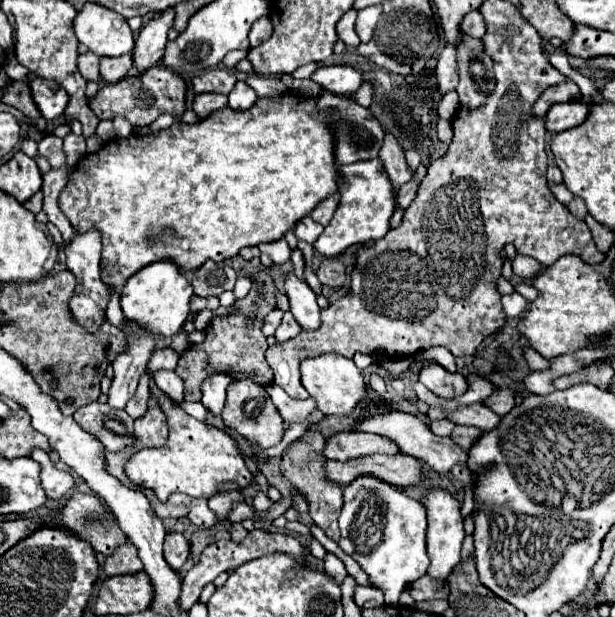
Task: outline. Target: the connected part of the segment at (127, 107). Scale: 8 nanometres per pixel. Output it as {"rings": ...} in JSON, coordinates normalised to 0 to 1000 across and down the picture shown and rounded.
{"rings":[[[250,105],[244,115],[234,115],[231,122],[215,122],[202,125],[192,135],[169,138],[146,164],[146,177],[163,190],[163,193],[185,193],[185,186],[202,186],[218,206],[237,206],[247,196],[257,193],[260,183],[276,183],[280,190],[293,190],[302,173],[299,173],[299,154],[302,154],[302,135],[299,128],[276,115],[273,109]]]}

